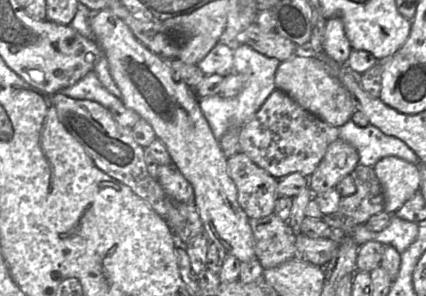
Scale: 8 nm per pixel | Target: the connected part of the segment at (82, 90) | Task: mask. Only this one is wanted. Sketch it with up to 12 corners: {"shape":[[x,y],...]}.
{"shape":[[94,71],[60,92],[96,101],[109,109],[124,106],[102,85]]}

